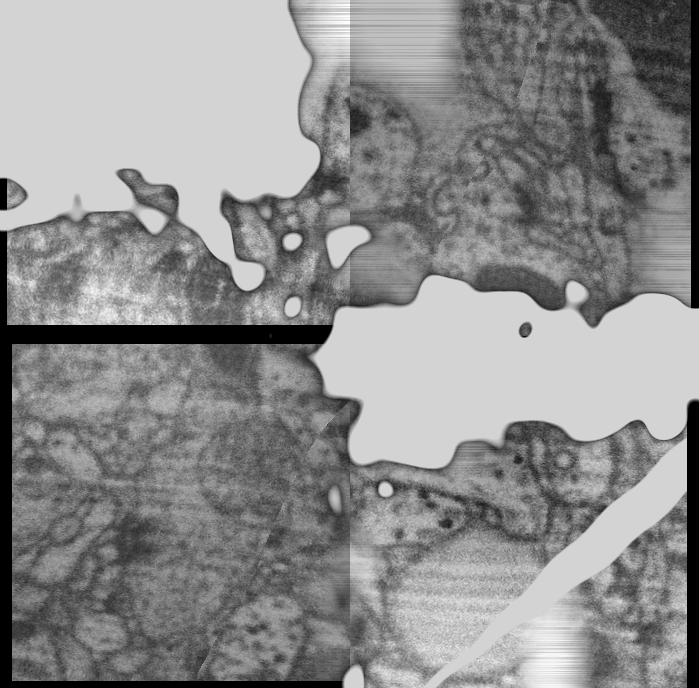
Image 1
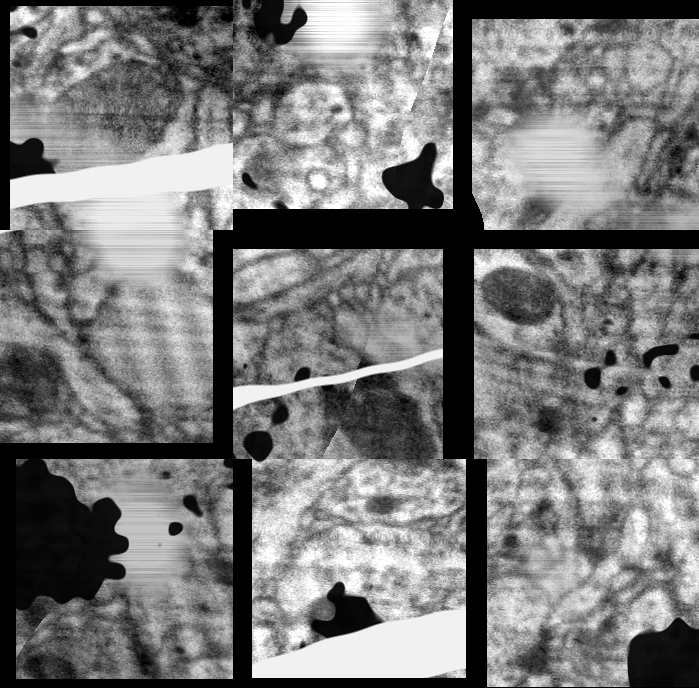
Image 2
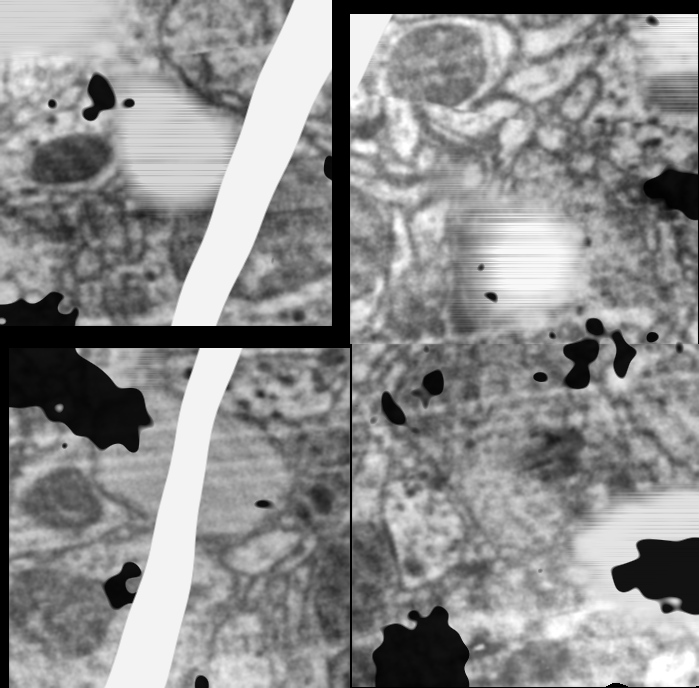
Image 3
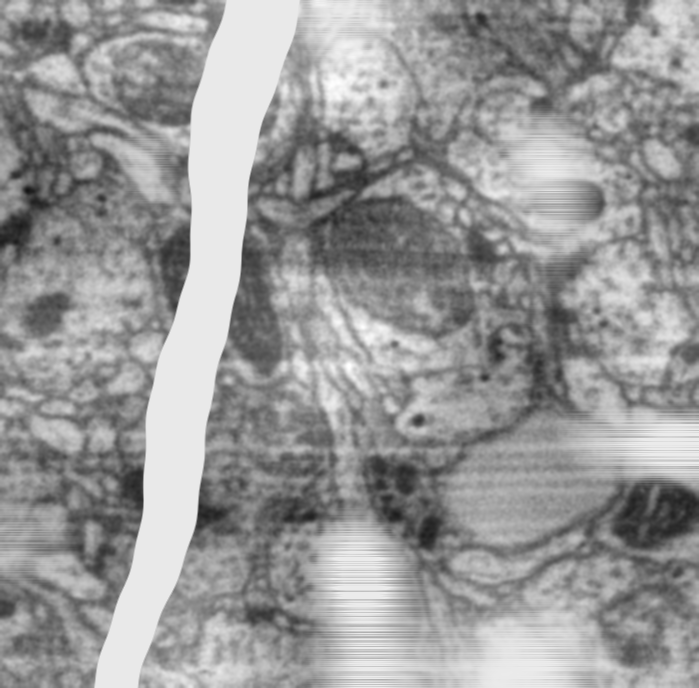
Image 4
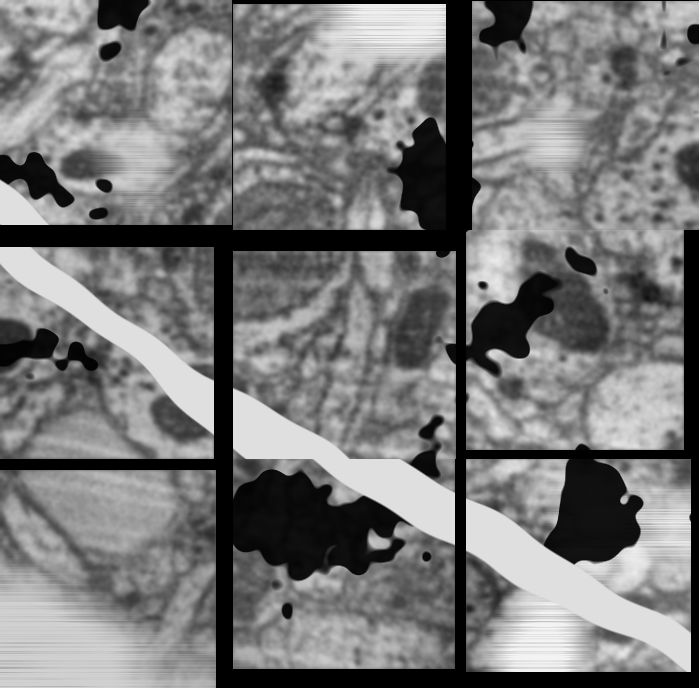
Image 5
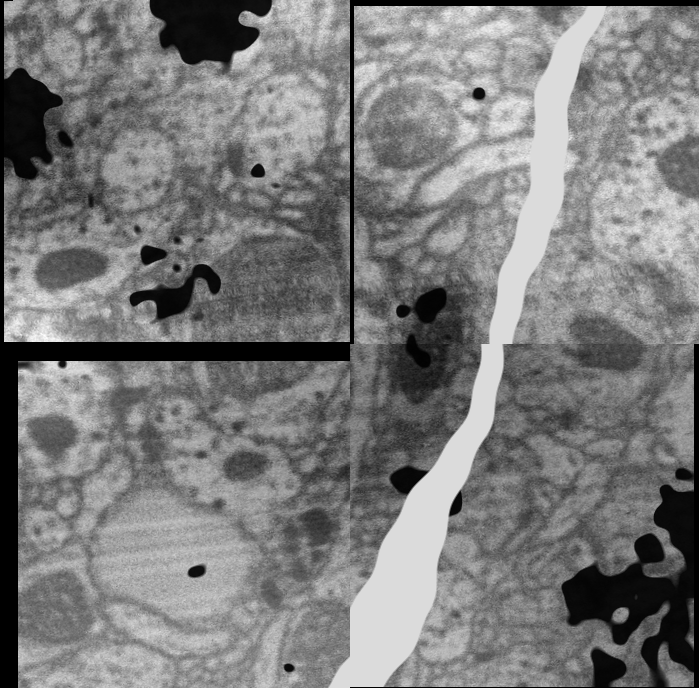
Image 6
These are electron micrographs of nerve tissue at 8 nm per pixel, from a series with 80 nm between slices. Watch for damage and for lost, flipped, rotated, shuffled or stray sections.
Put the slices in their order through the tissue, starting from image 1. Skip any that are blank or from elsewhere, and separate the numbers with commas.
1, 3, 4, 6, 5, 2

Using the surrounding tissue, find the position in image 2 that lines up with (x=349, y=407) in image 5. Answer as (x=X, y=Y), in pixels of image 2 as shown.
(x=657, y=328)

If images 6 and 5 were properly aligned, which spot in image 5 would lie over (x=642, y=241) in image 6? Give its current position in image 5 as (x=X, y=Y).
(x=642, y=218)

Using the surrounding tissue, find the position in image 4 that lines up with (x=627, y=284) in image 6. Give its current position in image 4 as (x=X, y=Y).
(x=21, y=247)

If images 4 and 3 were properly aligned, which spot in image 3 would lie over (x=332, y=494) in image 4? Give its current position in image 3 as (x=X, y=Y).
(x=400, y=457)

